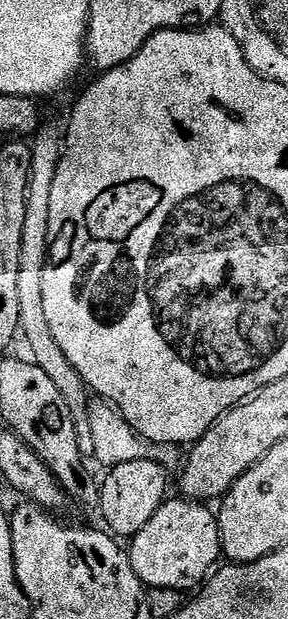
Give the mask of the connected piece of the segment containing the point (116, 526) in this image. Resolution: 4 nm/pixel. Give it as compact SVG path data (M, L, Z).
M145 458L144 460L132 460L128 464L120 464L113 467L107 474L110 475L106 479L103 477L100 482L102 518L107 522L105 525L115 535L126 540L133 539L134 535L140 532L140 528L144 528L144 524L148 524L148 520L152 520L152 516L156 516L162 503L167 501L167 467Z

